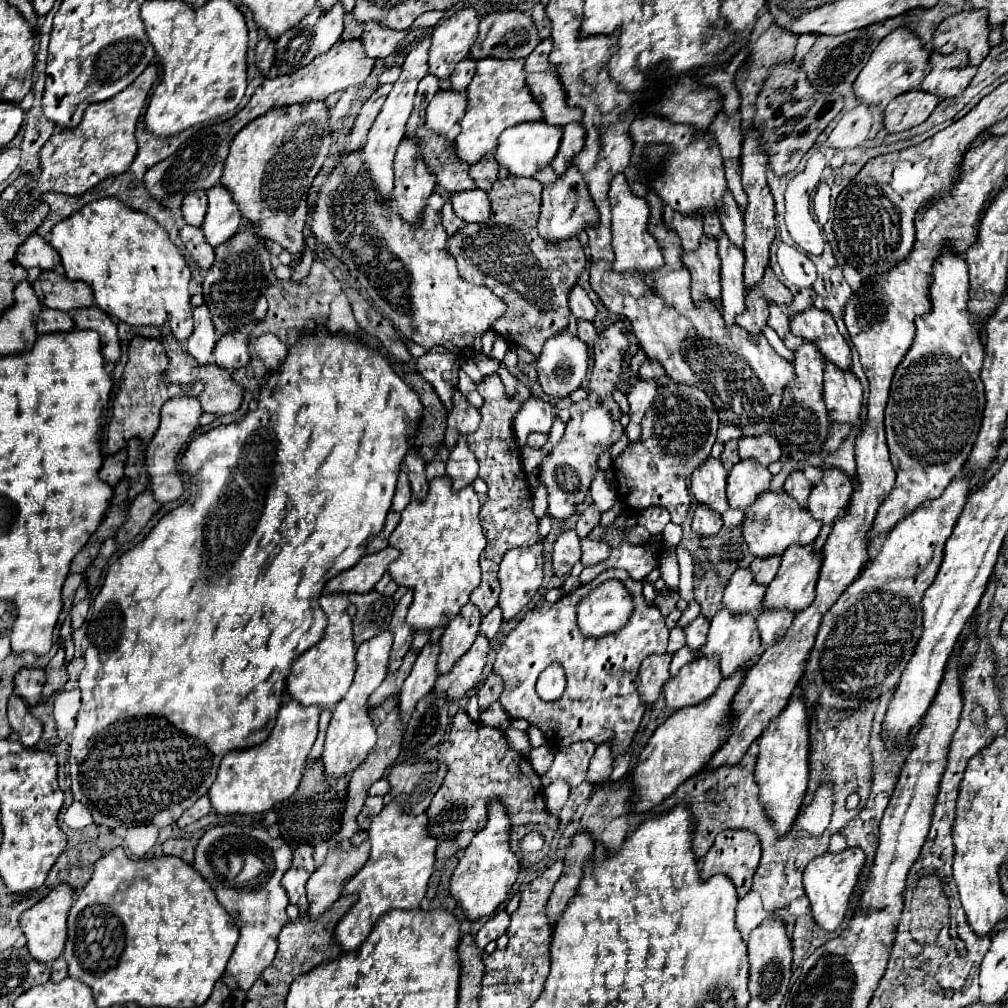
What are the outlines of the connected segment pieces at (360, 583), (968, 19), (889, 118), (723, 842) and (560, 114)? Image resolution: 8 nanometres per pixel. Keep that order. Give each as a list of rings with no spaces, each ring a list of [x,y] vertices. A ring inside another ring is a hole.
[[[386,547],[378,553],[364,555],[354,567],[342,571],[340,575],[332,577],[324,591],[326,593],[366,593],[378,583],[378,579],[384,575],[386,567],[398,559],[398,549]]]
[[[962,11],[944,19],[934,33],[934,51],[950,55],[958,49],[968,53],[970,65],[980,65],[990,51],[988,43],[988,15],[986,11]]]
[[[914,89],[898,99],[890,101],[884,111],[884,129],[888,133],[900,133],[924,123],[934,107],[940,103],[936,95],[930,95],[922,89]]]
[[[724,831],[718,835],[710,851],[706,853],[704,867],[702,867],[702,879],[708,879],[712,875],[712,869],[716,867],[716,873],[724,873],[736,887],[738,897],[744,897],[750,891],[752,875],[760,861],[760,847],[758,839],[750,835],[750,831],[744,833],[732,833]]]
[[[532,73],[526,77],[526,83],[544,111],[544,121],[550,125],[564,127],[568,123],[580,123],[582,111],[568,105],[564,85],[556,73]]]

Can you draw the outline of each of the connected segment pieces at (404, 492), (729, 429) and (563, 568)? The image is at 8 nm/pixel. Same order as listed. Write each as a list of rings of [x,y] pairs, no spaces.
[[[402,469],[398,475],[398,485],[396,485],[396,493],[392,499],[392,511],[394,513],[402,513],[404,507],[410,503],[410,483],[408,483],[408,475]]]
[[[720,425],[716,439],[718,439],[720,443],[726,443],[726,441],[730,441],[730,439],[738,439],[738,437],[740,437],[738,433],[740,433],[740,429],[738,429],[736,425]]]
[[[564,531],[552,551],[552,569],[556,577],[566,577],[572,567],[580,561],[580,539],[574,535],[574,531]]]

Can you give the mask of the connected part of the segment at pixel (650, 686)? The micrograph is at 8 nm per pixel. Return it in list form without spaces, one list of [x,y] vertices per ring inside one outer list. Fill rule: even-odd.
[[[668,653],[650,655],[642,661],[638,671],[638,693],[646,707],[652,707],[658,701],[664,683],[670,679],[670,673],[668,673],[670,661],[672,661],[672,655]]]

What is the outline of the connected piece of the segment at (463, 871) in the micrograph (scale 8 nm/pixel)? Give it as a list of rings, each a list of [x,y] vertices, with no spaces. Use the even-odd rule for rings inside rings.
[[[494,797],[488,803],[486,827],[474,835],[472,843],[466,847],[466,851],[460,857],[458,867],[454,869],[452,879],[450,879],[450,895],[458,901],[466,919],[470,919],[470,921],[492,915],[500,907],[500,903],[508,897],[508,893],[520,873],[520,863],[518,863],[518,857],[510,851],[508,835],[510,835],[510,821],[506,819],[502,805]]]

